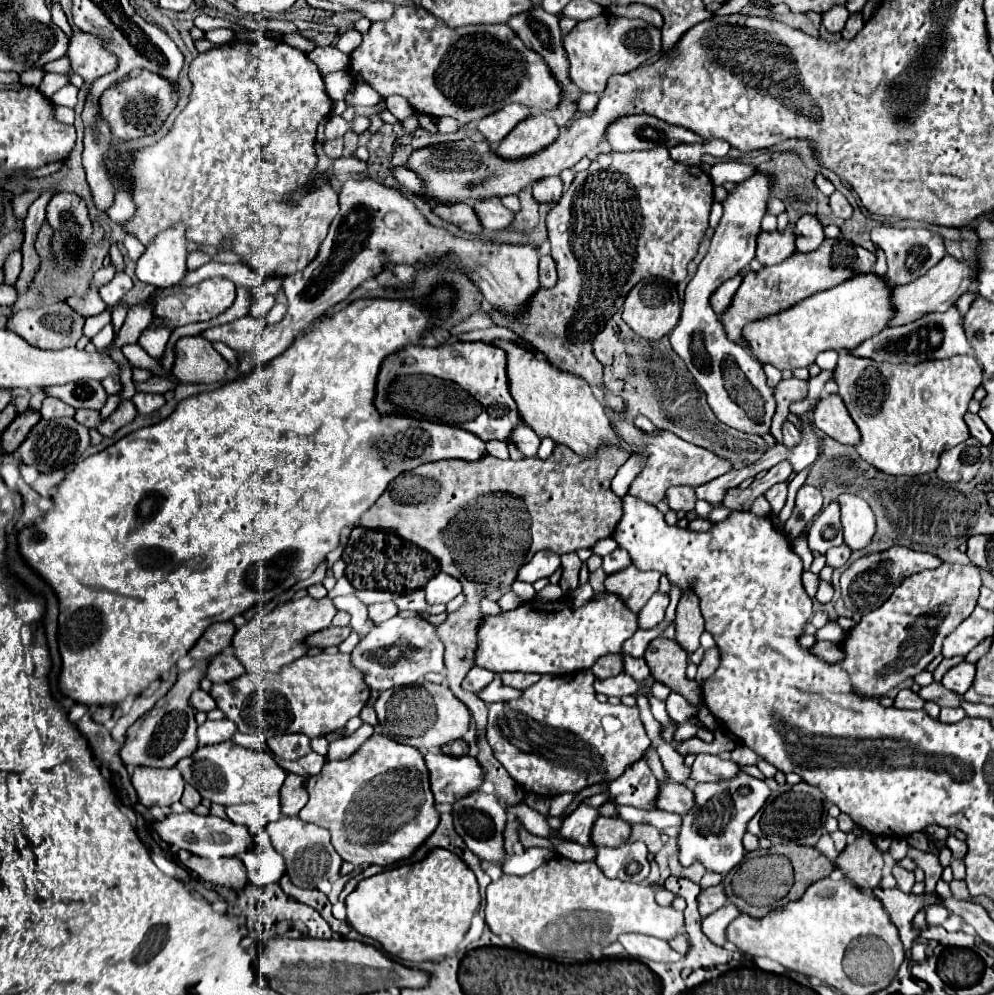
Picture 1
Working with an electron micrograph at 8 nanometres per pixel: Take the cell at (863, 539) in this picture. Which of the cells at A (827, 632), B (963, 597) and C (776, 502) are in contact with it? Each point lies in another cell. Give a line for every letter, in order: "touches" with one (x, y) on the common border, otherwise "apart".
A: apart
B: apart
C: apart

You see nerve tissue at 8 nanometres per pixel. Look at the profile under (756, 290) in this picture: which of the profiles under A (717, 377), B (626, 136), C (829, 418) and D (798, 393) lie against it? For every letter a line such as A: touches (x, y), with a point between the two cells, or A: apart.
A: touches (729, 338)
B: apart
C: apart
D: apart

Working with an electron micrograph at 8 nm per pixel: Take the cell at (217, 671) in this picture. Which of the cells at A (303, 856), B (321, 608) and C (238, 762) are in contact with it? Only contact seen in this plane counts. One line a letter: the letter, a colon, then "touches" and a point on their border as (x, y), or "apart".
A: apart
B: touches (238, 659)
C: apart

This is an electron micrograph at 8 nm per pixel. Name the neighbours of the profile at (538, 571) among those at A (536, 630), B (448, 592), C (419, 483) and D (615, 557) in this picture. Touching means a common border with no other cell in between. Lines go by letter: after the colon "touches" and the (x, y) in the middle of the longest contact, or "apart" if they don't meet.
A: apart
B: apart
C: touches (533, 556)
D: apart

